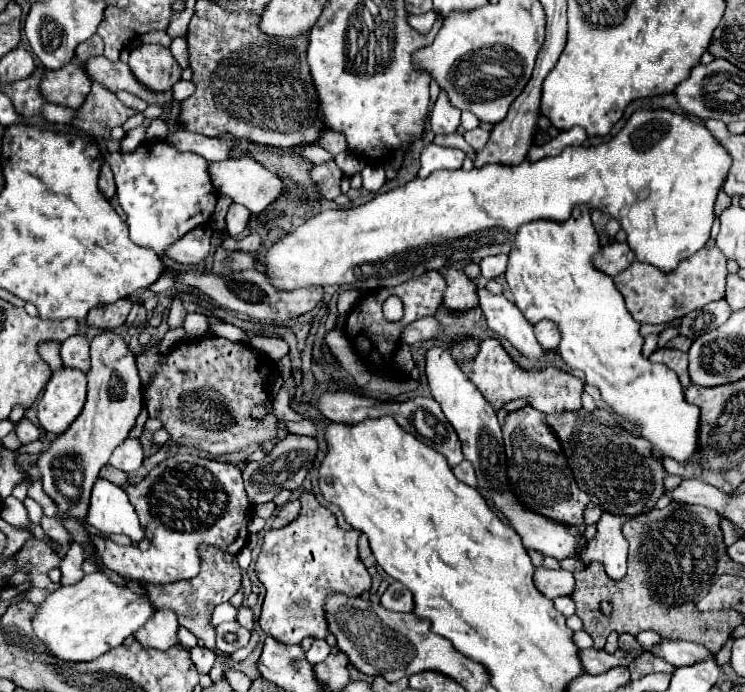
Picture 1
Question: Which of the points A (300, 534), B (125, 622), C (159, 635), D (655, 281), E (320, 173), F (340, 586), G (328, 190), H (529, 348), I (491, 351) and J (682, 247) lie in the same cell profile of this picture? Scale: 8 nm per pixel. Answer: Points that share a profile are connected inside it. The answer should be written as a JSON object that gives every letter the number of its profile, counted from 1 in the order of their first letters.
{"A":1,"B":2,"C":3,"D":4,"E":5,"F":1,"G":5,"H":6,"I":7,"J":8}

